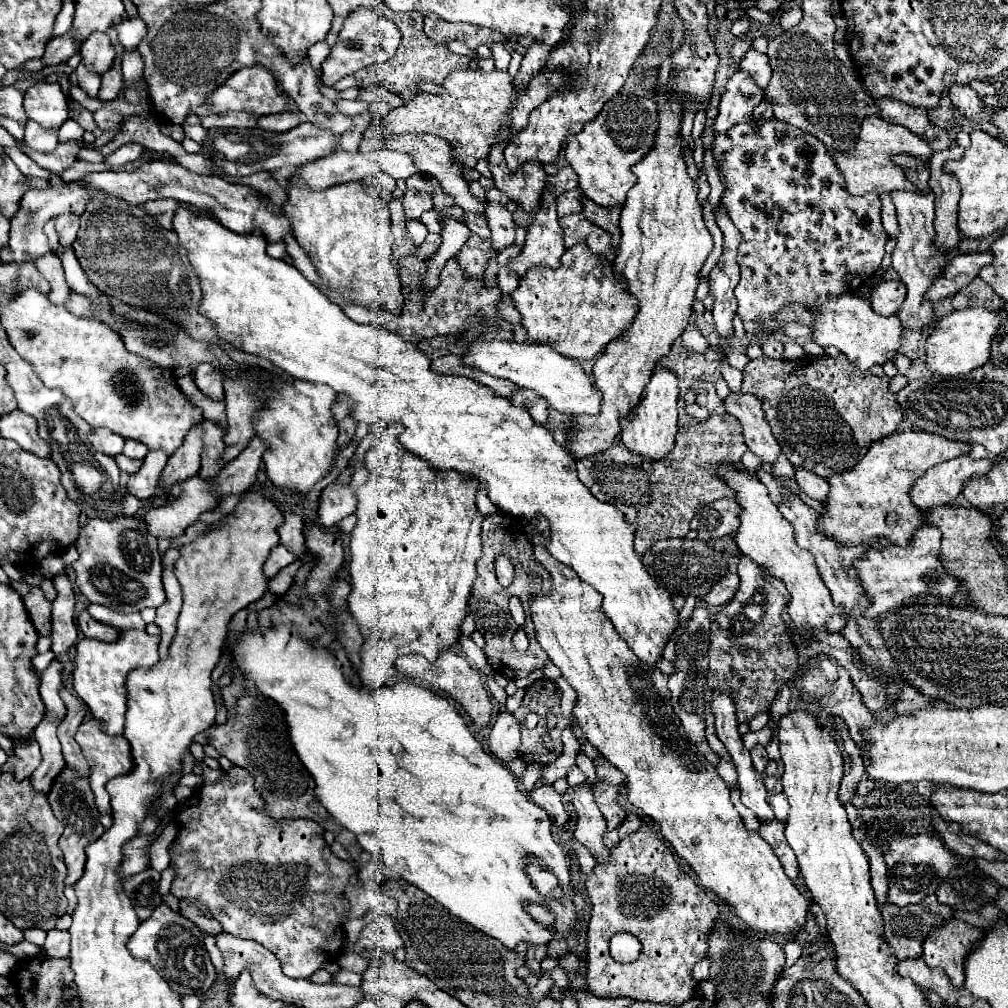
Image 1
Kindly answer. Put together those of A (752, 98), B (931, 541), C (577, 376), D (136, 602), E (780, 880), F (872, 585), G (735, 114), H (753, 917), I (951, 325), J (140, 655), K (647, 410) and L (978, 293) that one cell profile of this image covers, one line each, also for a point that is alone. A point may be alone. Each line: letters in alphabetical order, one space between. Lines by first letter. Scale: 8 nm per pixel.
A G
B F
C
D
E H
I
J
K
L

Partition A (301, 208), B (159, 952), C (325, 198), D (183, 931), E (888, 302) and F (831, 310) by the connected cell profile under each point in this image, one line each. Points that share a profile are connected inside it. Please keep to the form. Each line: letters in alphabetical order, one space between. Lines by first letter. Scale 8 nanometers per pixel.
A C
B D
E
F

